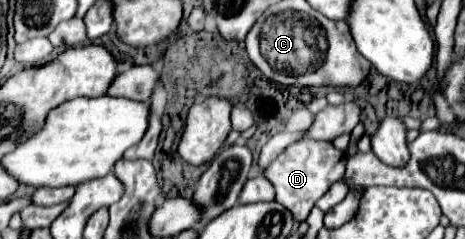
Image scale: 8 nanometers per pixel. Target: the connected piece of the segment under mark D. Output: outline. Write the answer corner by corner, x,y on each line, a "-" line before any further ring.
299,140
285,148
265,170
265,176
271,180
277,192
277,202
283,204
295,220
303,222
315,202
329,190
329,186
343,178
347,164
347,152
337,150
333,142
317,142
317,140

